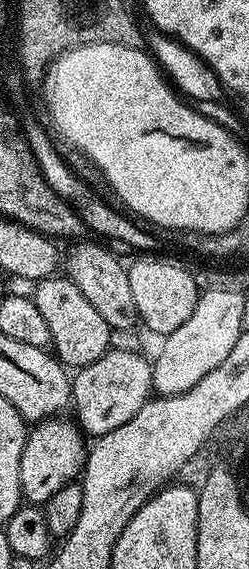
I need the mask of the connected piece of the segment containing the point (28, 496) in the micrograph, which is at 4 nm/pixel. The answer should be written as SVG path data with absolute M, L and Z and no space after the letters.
M54 417L36 424L28 432L23 457L17 459L17 486L21 499L29 505L44 505L55 493L59 493L59 489L74 482L84 472L86 454L87 439L76 422L69 420L68 423L65 417Z

